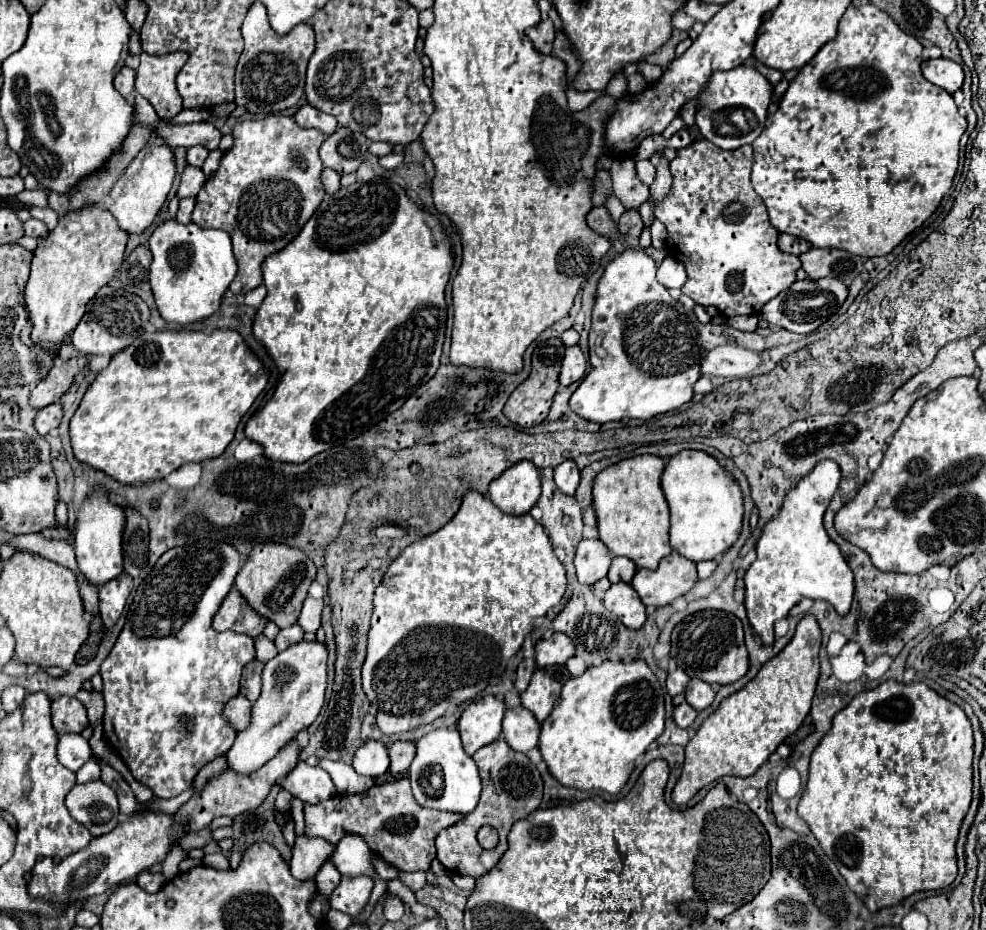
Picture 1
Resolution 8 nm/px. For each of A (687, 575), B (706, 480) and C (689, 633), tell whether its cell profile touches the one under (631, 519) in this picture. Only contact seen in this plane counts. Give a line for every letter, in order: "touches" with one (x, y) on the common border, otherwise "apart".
A: touches (658, 564)
B: touches (667, 506)
C: apart

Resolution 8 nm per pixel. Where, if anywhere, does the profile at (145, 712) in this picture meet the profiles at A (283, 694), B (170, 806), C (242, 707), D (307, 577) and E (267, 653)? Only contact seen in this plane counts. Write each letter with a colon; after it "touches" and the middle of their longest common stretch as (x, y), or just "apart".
A: touches (232, 744)
B: touches (174, 796)
C: touches (225, 717)
D: touches (236, 574)
E: touches (255, 648)

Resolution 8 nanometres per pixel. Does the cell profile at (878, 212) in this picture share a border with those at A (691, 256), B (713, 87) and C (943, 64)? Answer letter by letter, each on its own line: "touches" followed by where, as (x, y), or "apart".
A: touches (759, 195)
B: touches (761, 131)
C: touches (932, 82)

